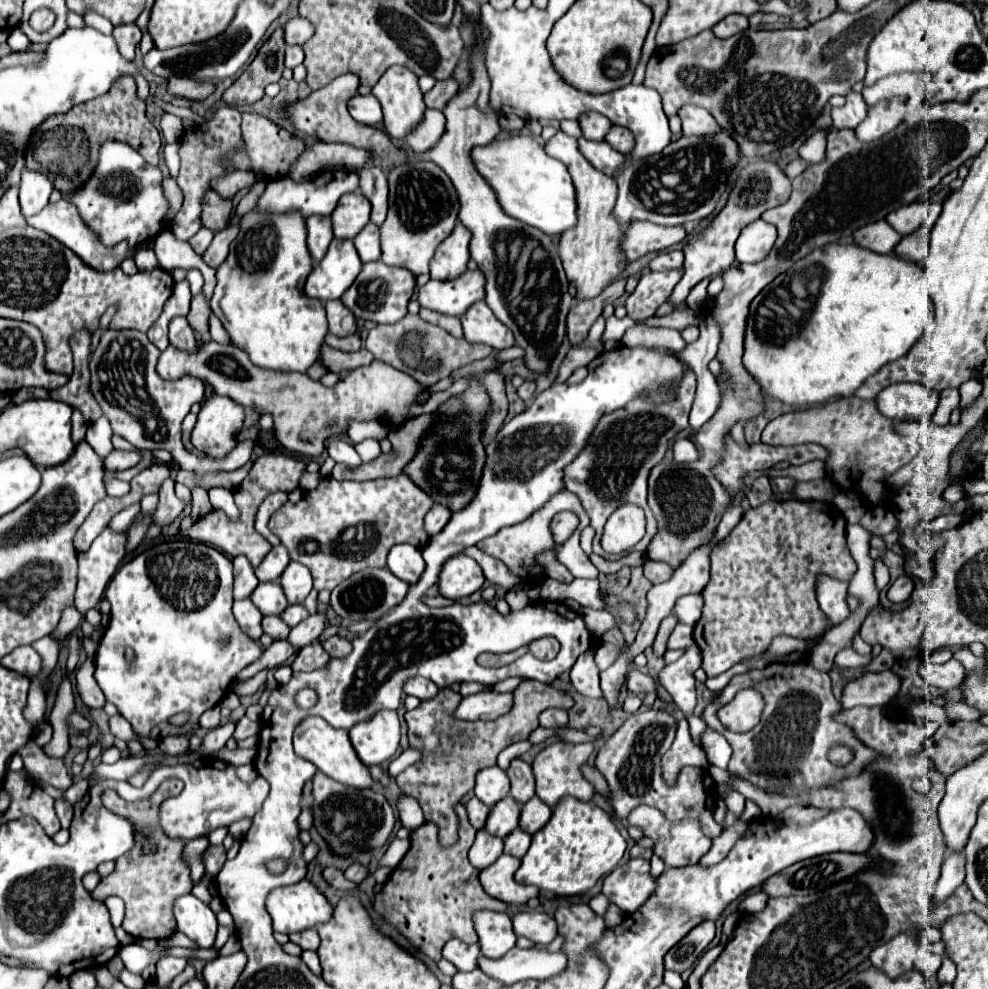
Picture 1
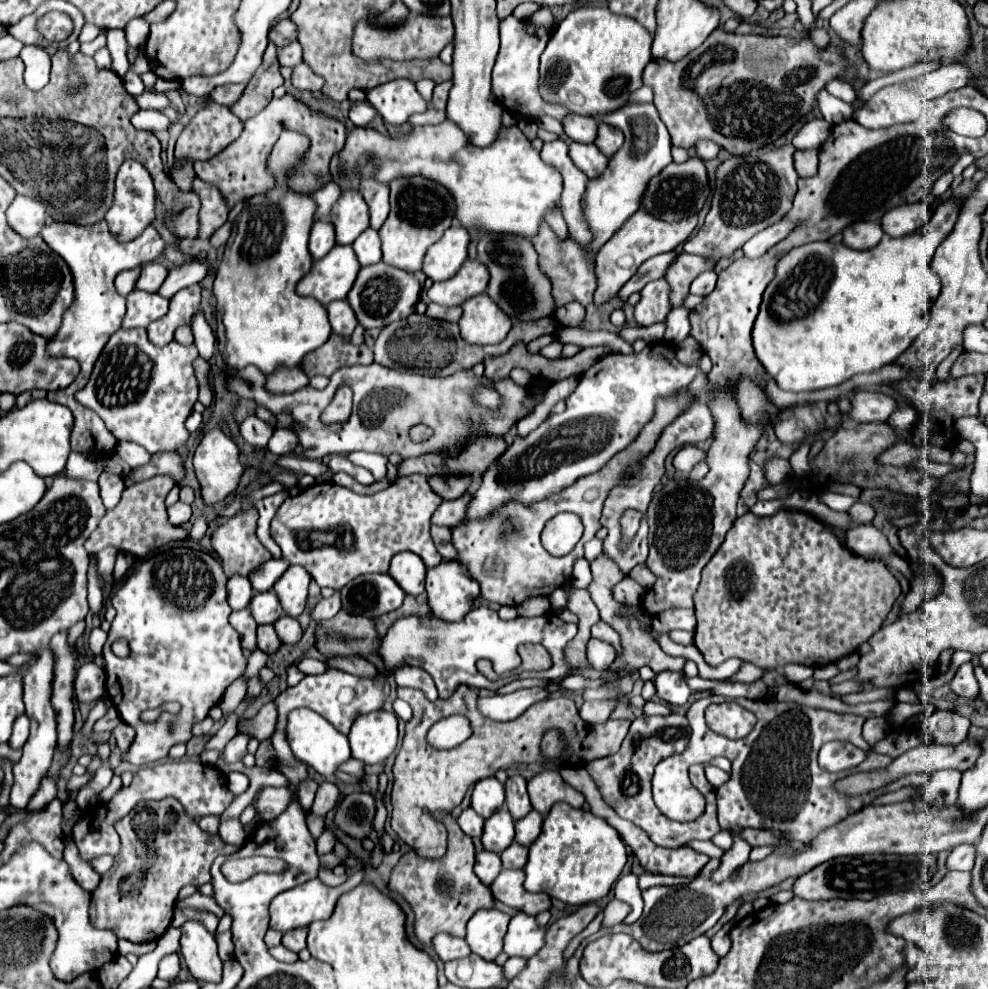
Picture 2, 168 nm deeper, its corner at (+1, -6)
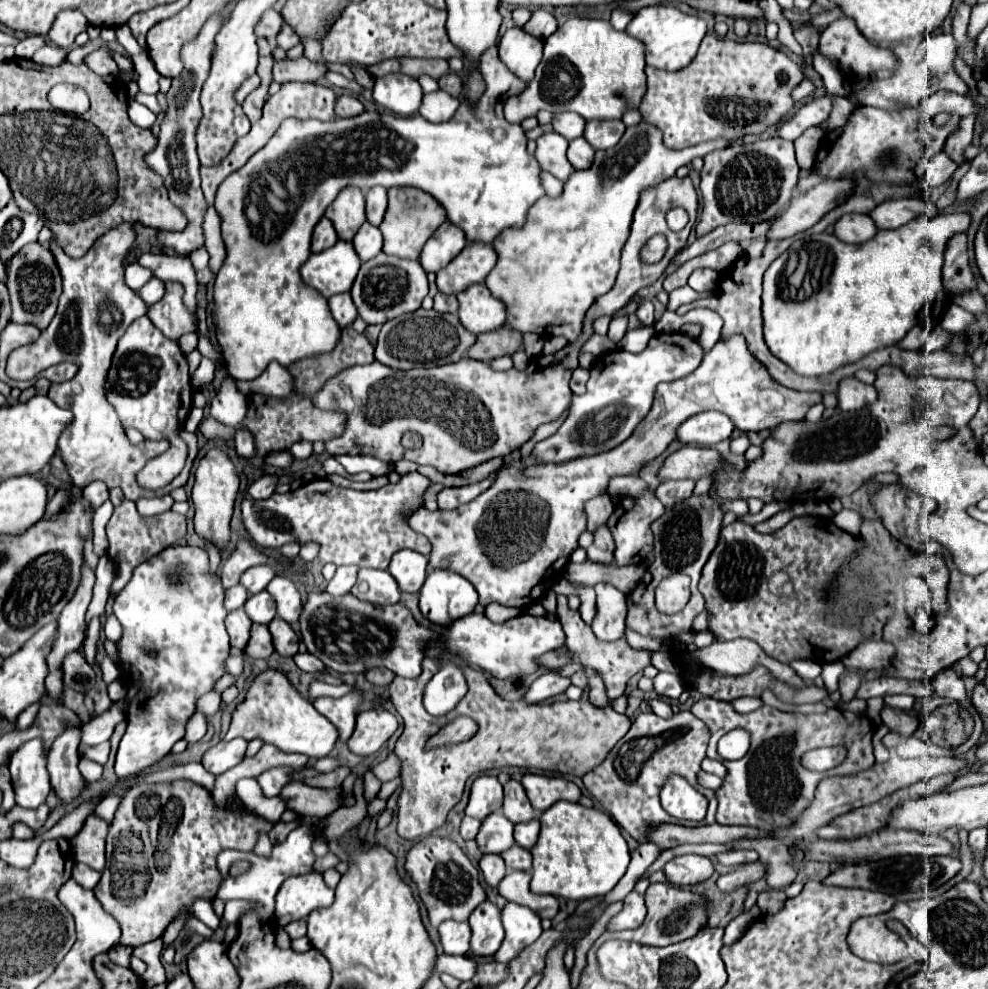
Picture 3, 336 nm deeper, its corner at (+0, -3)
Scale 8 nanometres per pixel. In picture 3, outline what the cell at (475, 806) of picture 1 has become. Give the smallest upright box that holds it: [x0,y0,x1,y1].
[461,817,481,841]

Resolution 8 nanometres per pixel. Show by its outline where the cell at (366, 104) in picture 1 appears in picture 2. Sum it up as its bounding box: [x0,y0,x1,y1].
[348,102,376,126]

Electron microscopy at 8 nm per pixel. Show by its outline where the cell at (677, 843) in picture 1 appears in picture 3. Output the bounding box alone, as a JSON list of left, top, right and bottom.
[663,855,713,887]

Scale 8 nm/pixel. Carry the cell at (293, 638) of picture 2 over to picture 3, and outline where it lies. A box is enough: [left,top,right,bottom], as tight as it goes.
[269,617,299,657]

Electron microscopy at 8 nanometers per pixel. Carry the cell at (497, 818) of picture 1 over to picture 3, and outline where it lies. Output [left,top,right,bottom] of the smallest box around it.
[475,811,515,853]

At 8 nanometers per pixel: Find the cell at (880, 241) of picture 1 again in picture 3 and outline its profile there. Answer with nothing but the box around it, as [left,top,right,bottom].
[835,213,877,243]

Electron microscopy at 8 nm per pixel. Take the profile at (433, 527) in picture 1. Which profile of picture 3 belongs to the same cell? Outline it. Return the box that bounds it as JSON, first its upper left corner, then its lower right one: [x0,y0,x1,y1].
[437,471,499,511]

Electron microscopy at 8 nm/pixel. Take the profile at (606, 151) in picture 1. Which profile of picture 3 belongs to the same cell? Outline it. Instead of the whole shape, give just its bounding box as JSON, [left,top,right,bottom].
[567,139,595,169]

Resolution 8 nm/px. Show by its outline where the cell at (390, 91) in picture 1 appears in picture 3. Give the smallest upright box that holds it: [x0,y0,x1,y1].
[373,73,423,117]

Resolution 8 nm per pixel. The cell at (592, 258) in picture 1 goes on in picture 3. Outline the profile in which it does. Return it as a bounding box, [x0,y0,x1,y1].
[535,131,575,183]

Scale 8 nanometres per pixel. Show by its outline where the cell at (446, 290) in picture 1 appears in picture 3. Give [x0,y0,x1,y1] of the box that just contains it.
[437,243,497,295]

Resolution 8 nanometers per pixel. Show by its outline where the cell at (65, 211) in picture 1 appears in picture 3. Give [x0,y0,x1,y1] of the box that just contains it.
[7,223,199,501]

